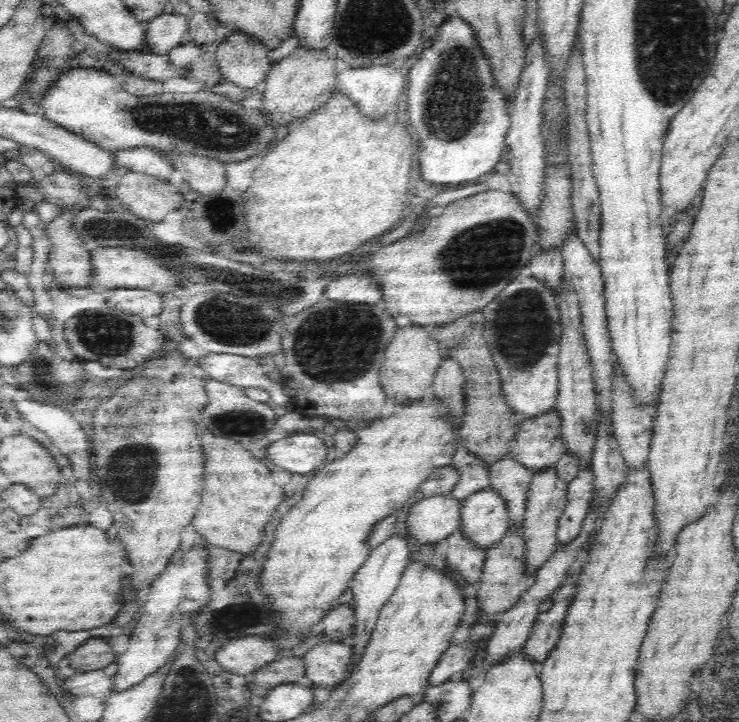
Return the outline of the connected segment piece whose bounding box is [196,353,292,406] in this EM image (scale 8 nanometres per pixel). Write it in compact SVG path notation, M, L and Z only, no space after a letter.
M206 354L198 360L203 370L203 377L227 382L240 388L258 387L274 400L274 404L284 406L292 400L286 386L272 382L266 372L264 363L258 357L245 357L237 354Z

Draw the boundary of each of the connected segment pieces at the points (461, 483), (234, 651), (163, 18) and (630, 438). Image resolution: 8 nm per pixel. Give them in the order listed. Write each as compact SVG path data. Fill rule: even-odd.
M463 445L457 446L455 453L452 455L451 465L458 473L456 486L451 492L456 500L464 500L466 497L472 496L474 492L484 490L489 486L487 464L467 452Z
M246 636L224 644L214 655L216 662L230 674L246 676L280 658L278 645L262 637Z
M160 13L158 18L144 24L145 48L154 54L167 55L172 48L180 46L188 32L188 19L180 13Z
M613 356L614 366L612 366L612 423L613 433L615 434L616 440L618 441L622 458L624 459L625 465L629 470L642 470L644 464L647 464L647 458L649 455L649 446L651 441L651 432L653 426L653 414L648 410L644 410L639 404L631 399L631 388L626 384L623 377L621 368L615 362L615 356Z

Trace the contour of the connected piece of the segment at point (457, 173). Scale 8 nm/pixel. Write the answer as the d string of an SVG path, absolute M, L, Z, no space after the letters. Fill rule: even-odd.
M458 16L447 18L446 21L442 22L436 27L436 32L431 38L431 45L426 47L418 57L418 60L411 66L407 77L407 111L409 114L409 123L414 128L414 133L418 136L418 164L420 166L420 177L424 181L428 181L432 184L447 184L449 188L460 186L464 182L470 182L470 180L476 180L482 177L487 177L495 169L496 164L500 161L504 146L507 132L510 124L510 100L506 97L506 94L502 93L502 89L495 84L492 78L492 67L490 67L490 61L484 53L484 49L480 48L478 41L476 41L476 35L474 35L474 29L464 20Z

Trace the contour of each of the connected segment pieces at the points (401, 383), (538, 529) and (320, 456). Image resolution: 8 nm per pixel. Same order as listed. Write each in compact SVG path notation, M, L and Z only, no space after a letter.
M414 324L400 327L386 349L379 385L384 390L384 394L392 396L394 402L400 406L420 398L432 398L432 394L428 392L431 390L436 370L440 368L443 358L439 342L436 342L424 327Z
M545 467L533 475L526 495L526 510L521 529L525 546L525 565L529 576L534 577L558 549L557 530L559 518L563 513L567 495L567 483L562 482L555 467Z
M314 431L298 432L268 444L268 460L288 474L311 474L329 461L329 450Z

